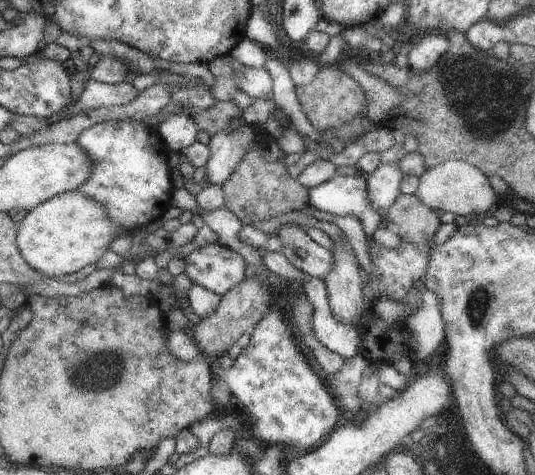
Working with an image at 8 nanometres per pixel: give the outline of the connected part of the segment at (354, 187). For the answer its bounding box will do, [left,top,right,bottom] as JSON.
[308,172,386,238]

